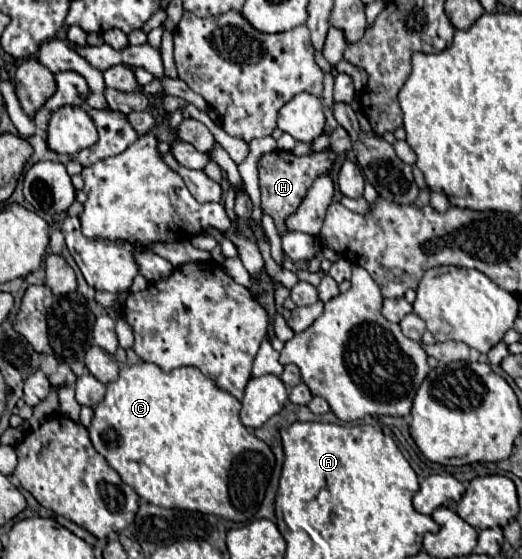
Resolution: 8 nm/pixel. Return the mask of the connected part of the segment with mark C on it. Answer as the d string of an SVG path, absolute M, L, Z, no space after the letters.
M142 361L142 363L120 369L118 381L108 383L108 393L106 393L104 401L94 409L94 419L92 419L92 425L90 425L88 431L90 431L90 439L94 443L94 449L116 469L116 473L122 477L122 481L126 485L130 485L148 503L158 505L158 507L168 507L168 509L186 509L186 511L212 513L212 515L218 515L218 517L224 517L224 519L230 519L230 521L236 521L236 523L246 523L246 521L254 519L254 515L256 515L256 511L258 511L258 507L264 499L264 491L270 483L276 459L274 459L274 453L270 451L270 447L240 423L240 419L238 419L240 407L242 405L234 395L216 387L216 383L212 379L208 379L198 367L178 367L170 373L164 373L154 363L144 363Z

